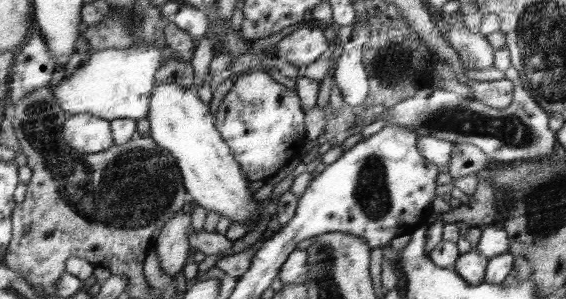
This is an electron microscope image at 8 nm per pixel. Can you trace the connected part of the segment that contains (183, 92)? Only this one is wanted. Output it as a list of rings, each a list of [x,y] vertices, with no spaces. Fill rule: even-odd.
[[[162,84],[155,86],[151,98],[151,112],[148,113],[150,137],[165,148],[176,161],[184,186],[188,189],[190,200],[194,204],[202,206],[205,210],[217,212],[223,218],[230,218],[232,223],[244,222],[252,218],[259,209],[259,201],[253,197],[254,192],[249,188],[249,182],[240,164],[236,162],[228,141],[215,125],[216,117],[209,111],[210,104],[199,100],[199,96],[193,92],[193,88],[179,86],[177,84]]]

